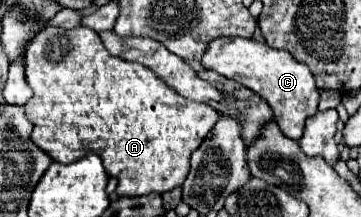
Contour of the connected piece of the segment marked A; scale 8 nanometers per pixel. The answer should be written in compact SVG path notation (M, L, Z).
M48 27L44 31L40 31L34 41L30 43L28 51L26 51L26 81L28 85L32 87L34 91L34 97L24 105L24 111L26 111L26 119L32 123L32 133L30 133L30 141L42 149L46 155L50 155L52 161L58 161L58 163L74 163L78 159L82 159L84 155L98 155L104 163L104 169L110 177L118 179L118 187L116 187L116 193L120 197L140 197L140 195L146 195L146 193L166 193L174 187L182 187L186 175L188 175L188 169L190 169L190 155L194 153L194 149L198 149L198 145L206 139L206 135L210 133L210 129L216 125L218 121L218 111L214 107L210 107L208 103L194 103L194 101L188 101L186 97L180 97L178 93L174 93L164 81L160 81L154 73L150 73L148 67L140 65L140 63L128 63L124 59L118 59L118 57L112 57L106 47L102 45L102 39L96 31L88 29L88 27L74 27L70 31L66 29L60 29L60 27Z

